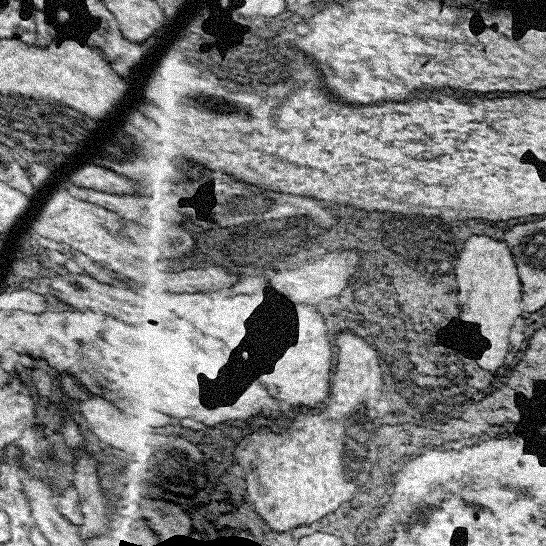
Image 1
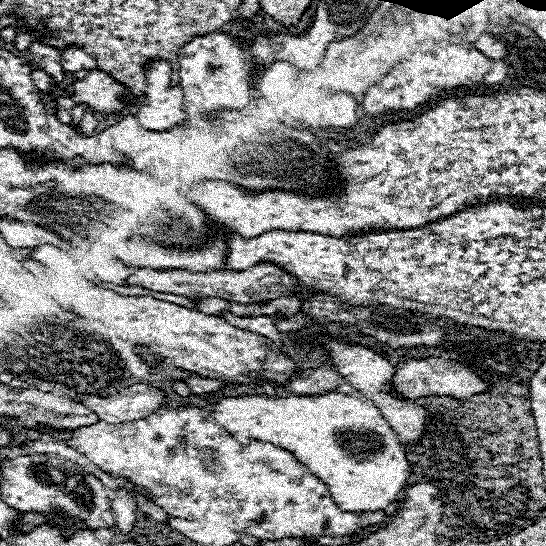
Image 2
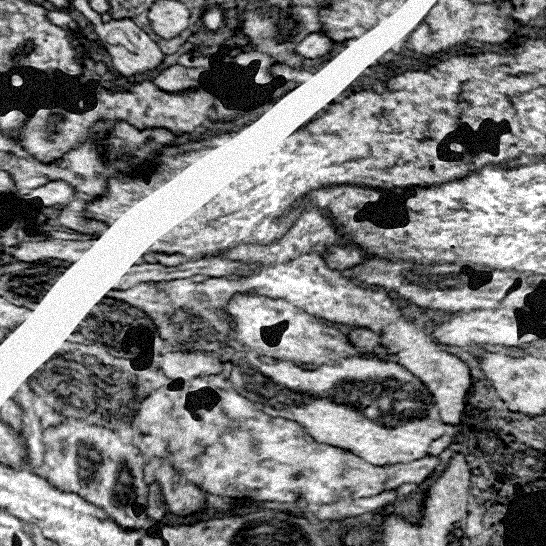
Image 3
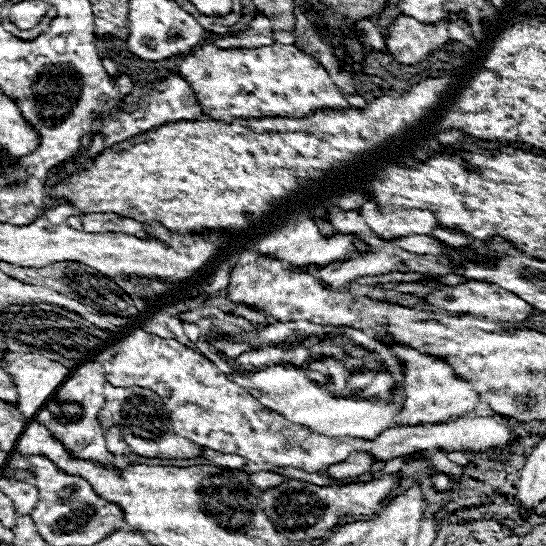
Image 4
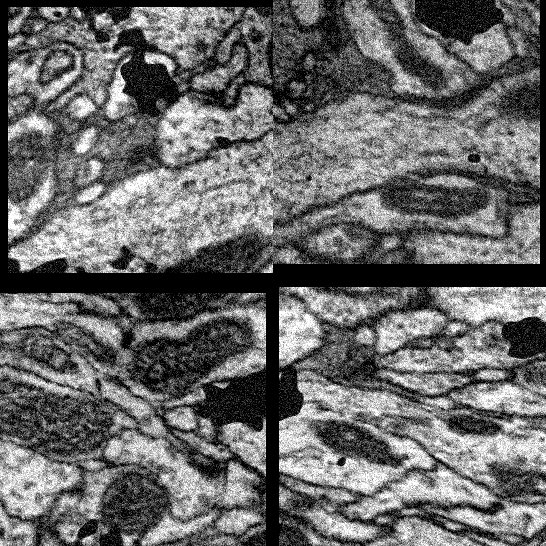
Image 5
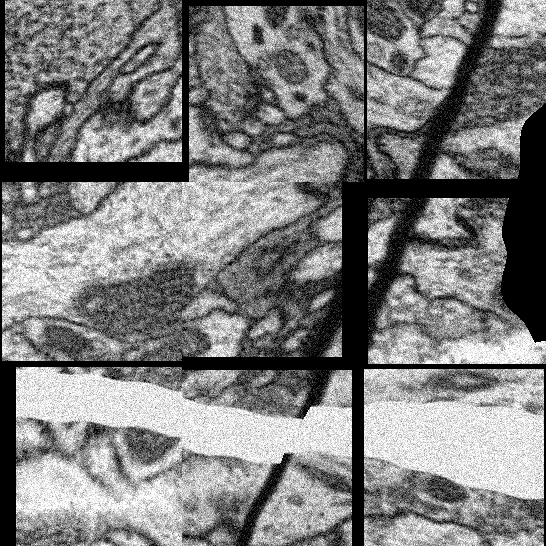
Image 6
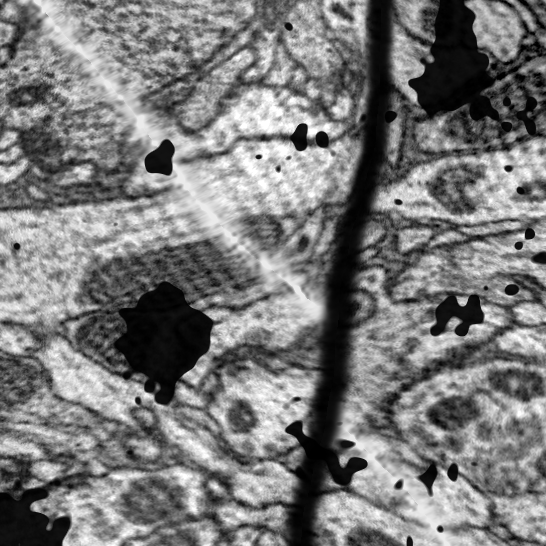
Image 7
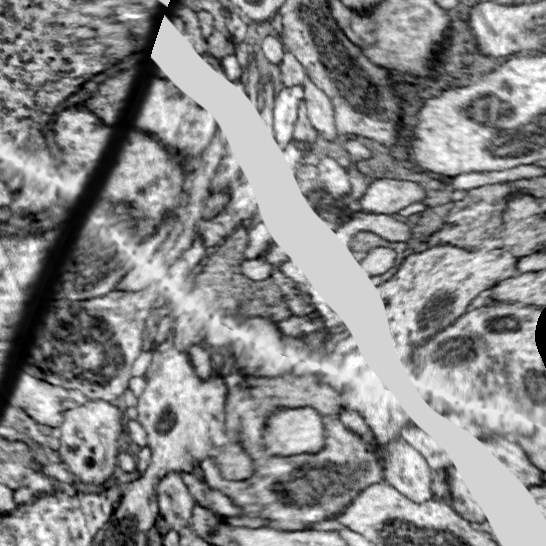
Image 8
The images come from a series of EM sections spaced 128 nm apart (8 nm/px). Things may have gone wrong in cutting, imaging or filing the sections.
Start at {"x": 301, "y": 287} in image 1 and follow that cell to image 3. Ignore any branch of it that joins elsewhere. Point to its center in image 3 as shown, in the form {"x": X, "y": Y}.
{"x": 481, "y": 326}

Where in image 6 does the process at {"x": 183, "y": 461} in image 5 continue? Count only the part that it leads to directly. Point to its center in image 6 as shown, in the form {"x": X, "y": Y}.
{"x": 126, "y": 539}

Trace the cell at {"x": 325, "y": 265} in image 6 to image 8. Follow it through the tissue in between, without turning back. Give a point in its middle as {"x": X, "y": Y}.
{"x": 389, "y": 196}

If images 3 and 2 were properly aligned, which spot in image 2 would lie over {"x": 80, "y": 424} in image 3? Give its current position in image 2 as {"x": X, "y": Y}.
{"x": 30, "y": 451}

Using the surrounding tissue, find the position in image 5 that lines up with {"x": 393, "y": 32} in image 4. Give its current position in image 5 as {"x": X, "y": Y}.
{"x": 325, "y": 51}

